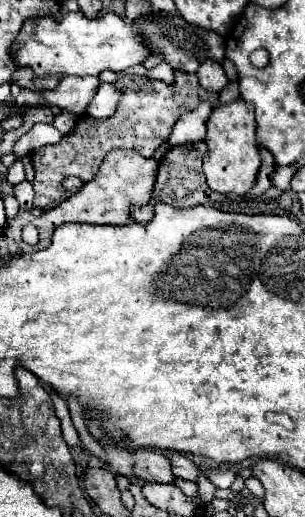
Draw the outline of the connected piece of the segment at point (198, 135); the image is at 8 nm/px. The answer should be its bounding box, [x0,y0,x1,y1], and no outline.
[167,101,211,147]

